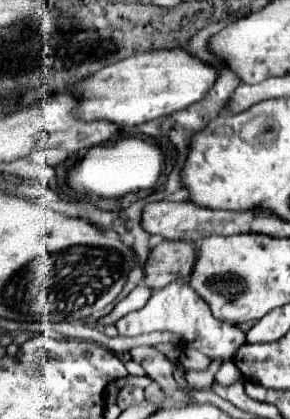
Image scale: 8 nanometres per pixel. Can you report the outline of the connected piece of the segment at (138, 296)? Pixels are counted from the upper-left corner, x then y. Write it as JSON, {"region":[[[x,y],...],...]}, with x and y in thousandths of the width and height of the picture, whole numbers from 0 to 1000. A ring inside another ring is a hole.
{"region":[[[479,678],[479,683],[472,683],[459,697],[445,697],[417,721],[403,721],[403,730],[397,730],[369,754],[341,759],[334,773],[355,773],[355,778],[397,773],[424,749],[445,749],[445,745],[459,745],[459,740],[493,735],[493,730],[507,726],[514,706],[521,706],[521,692],[514,692],[507,683],[493,683],[493,678]]]}

